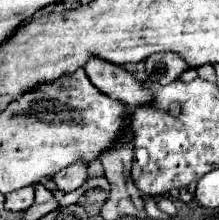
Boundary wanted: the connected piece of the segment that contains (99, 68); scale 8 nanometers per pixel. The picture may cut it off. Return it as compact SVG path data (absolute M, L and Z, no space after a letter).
M92 57L92 61L84 65L84 71L90 77L92 85L96 85L112 99L124 101L132 107L144 105L150 99L150 93L140 85L140 81L136 81L120 65L112 65L110 61L100 61L98 57Z

